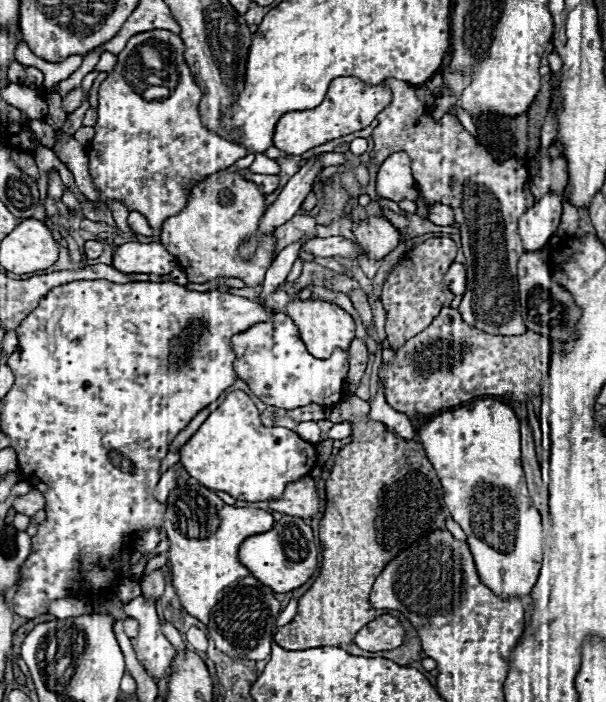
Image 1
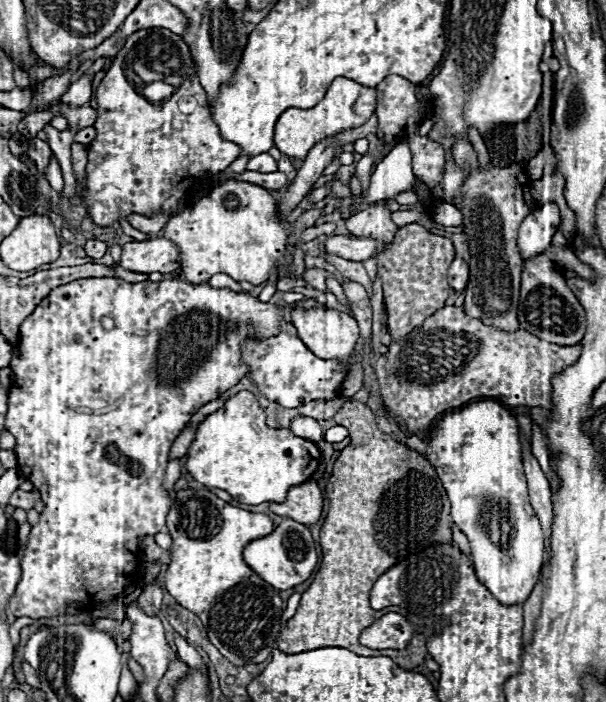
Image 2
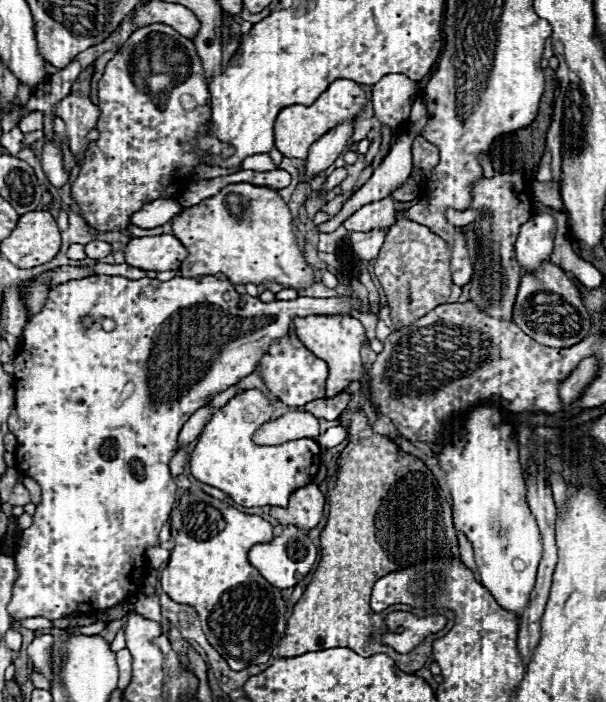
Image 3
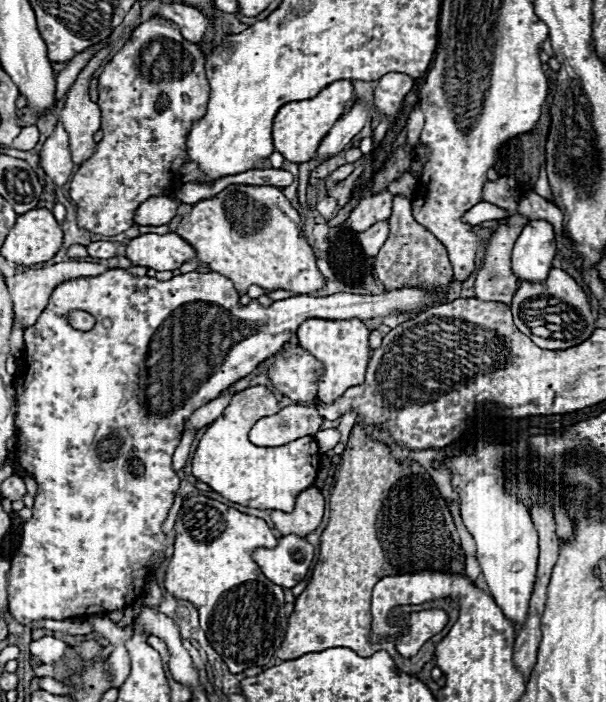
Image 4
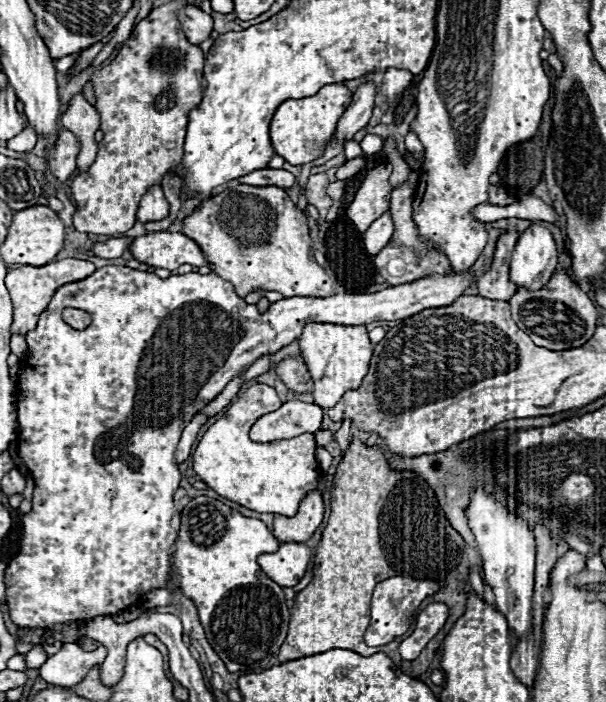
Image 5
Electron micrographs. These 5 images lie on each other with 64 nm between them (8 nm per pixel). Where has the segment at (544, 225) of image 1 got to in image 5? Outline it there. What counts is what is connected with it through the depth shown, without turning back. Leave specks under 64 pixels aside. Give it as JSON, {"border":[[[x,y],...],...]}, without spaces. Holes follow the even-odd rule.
{"border":[[[542,224],[526,228],[512,252],[510,278],[518,288],[540,290],[556,270],[558,250],[552,232]]]}

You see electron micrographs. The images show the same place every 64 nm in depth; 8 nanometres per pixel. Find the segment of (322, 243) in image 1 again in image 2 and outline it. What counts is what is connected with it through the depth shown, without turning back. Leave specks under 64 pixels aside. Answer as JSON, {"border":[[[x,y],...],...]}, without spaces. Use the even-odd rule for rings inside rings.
{"border":[[[330,236],[324,244],[326,254],[334,254],[346,260],[362,262],[376,254],[376,242],[374,240],[362,240],[356,236]]]}

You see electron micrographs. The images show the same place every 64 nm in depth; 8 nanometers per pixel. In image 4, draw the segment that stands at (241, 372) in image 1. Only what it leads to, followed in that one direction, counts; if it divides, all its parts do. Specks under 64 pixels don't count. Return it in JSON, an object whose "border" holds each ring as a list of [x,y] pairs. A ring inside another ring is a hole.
{"border":[[[286,342],[282,350],[272,356],[272,362],[266,364],[266,374],[274,390],[288,396],[294,404],[302,404],[316,400],[318,380],[320,374],[324,374],[324,366],[298,344]]]}

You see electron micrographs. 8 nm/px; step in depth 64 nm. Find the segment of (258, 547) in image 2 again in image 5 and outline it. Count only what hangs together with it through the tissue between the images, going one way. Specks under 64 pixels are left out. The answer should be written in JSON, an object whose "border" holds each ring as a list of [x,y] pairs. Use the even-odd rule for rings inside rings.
{"border":[[[282,542],[272,554],[260,554],[258,564],[264,574],[284,588],[292,588],[300,582],[306,566],[312,558],[310,548],[304,542]]]}

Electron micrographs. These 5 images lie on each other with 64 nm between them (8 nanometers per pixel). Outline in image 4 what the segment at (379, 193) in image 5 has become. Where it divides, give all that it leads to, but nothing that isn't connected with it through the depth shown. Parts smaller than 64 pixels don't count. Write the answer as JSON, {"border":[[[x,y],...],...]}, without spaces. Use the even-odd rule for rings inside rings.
{"border":[[[380,192],[376,196],[362,198],[360,204],[350,212],[350,218],[344,222],[346,228],[352,228],[354,232],[364,232],[368,226],[374,226],[376,222],[382,222],[390,218],[392,214],[392,194]]]}

